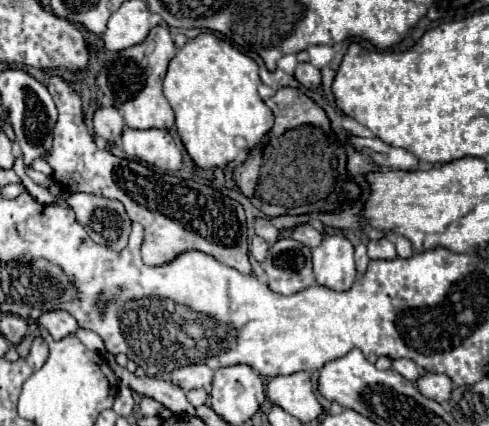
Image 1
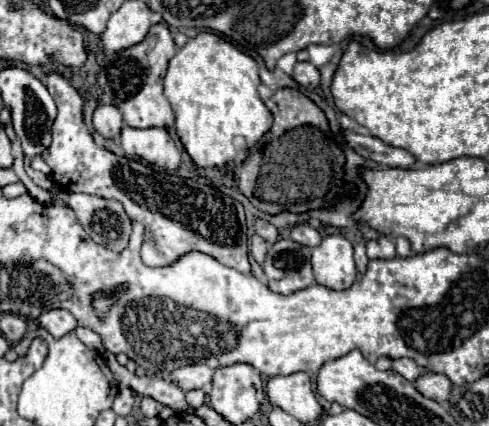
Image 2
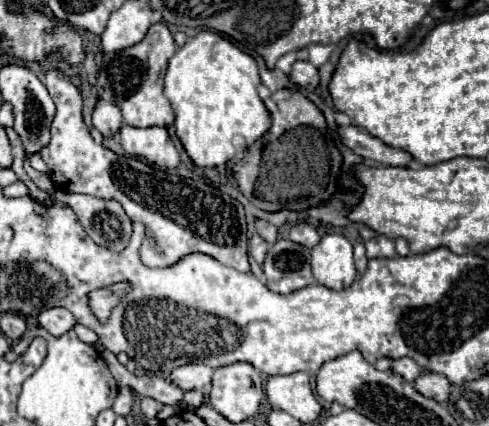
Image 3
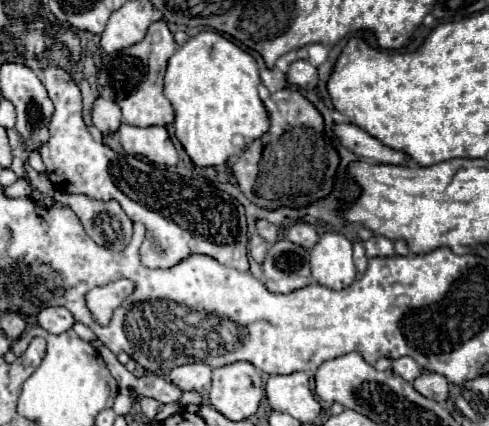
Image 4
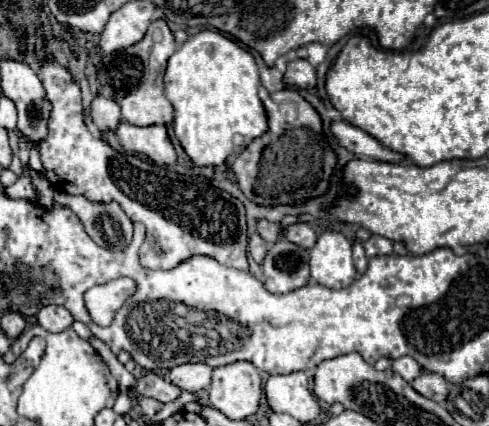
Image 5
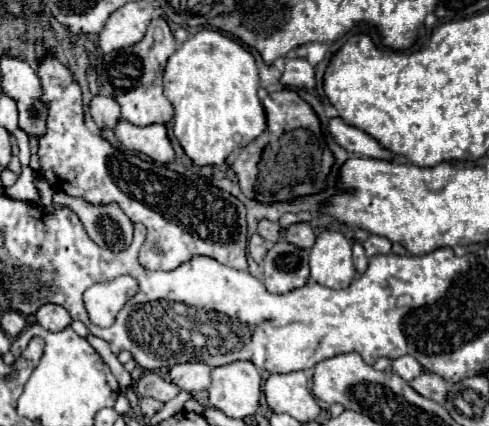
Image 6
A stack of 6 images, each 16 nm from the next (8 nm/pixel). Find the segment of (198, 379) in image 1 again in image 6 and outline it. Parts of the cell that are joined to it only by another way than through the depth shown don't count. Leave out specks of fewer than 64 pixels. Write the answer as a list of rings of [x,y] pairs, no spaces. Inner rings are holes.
[[[202,362],[176,364],[170,370],[170,380],[186,392],[202,392],[210,386],[210,366]]]

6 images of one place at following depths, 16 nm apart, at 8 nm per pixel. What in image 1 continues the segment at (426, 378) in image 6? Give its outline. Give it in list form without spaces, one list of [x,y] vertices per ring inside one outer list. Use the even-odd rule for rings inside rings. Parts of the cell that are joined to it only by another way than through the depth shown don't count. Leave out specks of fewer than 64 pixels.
[[[430,372],[420,376],[416,380],[416,386],[418,386],[418,390],[424,396],[428,396],[430,400],[436,400],[436,402],[448,400],[450,394],[452,394],[452,388],[454,388],[454,384],[452,384],[452,380],[448,376],[444,376],[444,374],[430,374]]]

